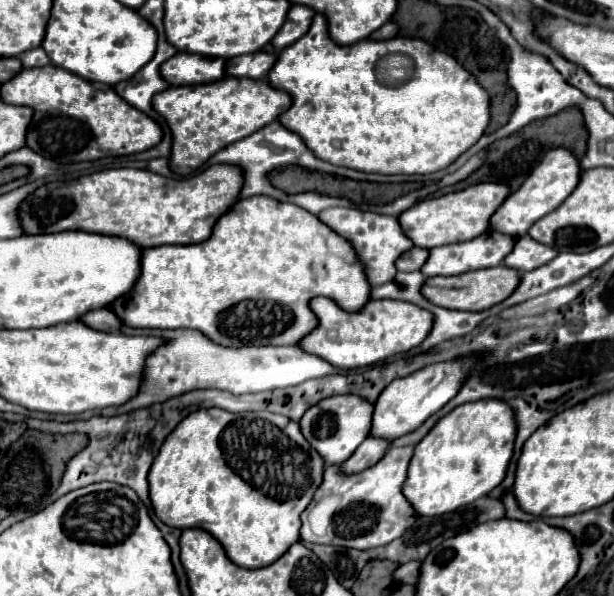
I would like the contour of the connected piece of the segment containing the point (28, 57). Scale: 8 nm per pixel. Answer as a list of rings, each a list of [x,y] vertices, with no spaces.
[[[37,47],[37,49],[31,49],[31,51],[25,51],[19,55],[19,61],[23,63],[23,67],[43,67],[43,65],[49,65],[49,57],[47,53]]]

